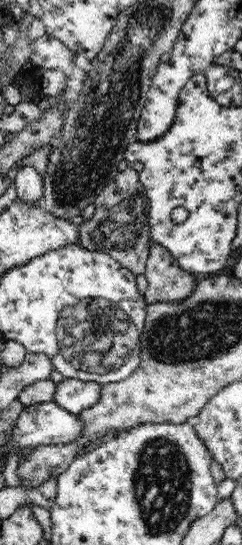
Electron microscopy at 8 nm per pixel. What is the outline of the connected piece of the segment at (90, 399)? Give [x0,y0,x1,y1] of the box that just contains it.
[52,378,102,414]

